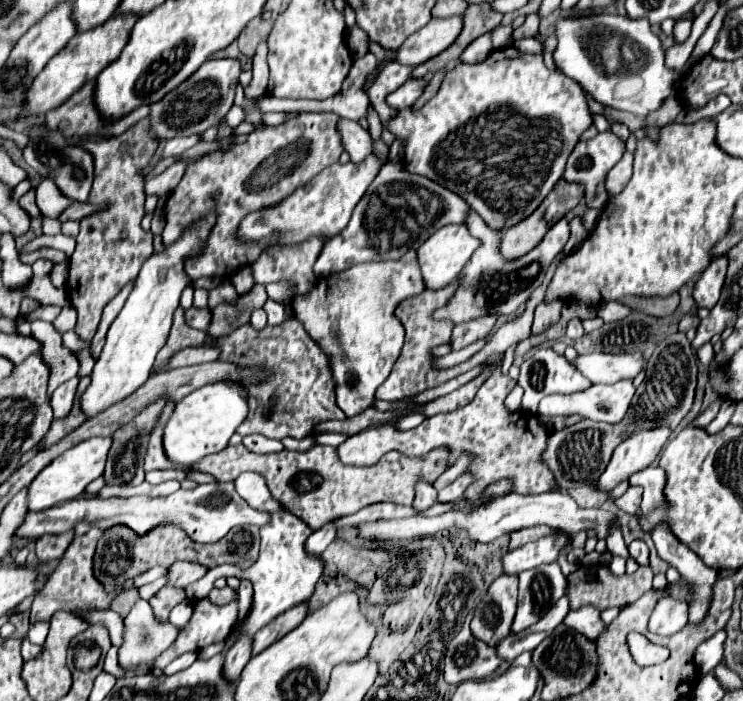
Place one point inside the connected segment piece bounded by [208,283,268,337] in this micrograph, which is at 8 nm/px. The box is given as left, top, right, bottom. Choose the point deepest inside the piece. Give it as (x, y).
(227, 316)

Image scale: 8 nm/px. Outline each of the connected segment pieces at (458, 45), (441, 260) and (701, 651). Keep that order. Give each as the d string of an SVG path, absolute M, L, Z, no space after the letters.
M482 3L482 5L470 5L470 9L464 15L464 29L460 31L460 35L456 37L454 45L448 47L444 53L440 53L436 59L430 59L422 65L418 65L412 71L412 79L422 79L426 73L434 73L440 67L444 67L448 61L454 61L460 57L460 53L468 47L468 43L472 43L476 37L488 33L490 29L498 27L502 21L502 13L492 11L490 3Z
M446 225L438 229L432 237L428 237L428 241L424 241L418 249L418 265L420 265L426 289L436 291L450 285L458 277L458 273L464 269L464 265L468 263L468 259L472 257L478 245L480 241L470 235L466 225Z
M722 629L696 649L696 665L700 667L702 675L710 673L720 663L724 655L724 641L726 641L726 633Z

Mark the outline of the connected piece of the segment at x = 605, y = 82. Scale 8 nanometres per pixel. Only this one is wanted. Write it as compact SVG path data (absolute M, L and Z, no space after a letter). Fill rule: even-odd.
M606 13L572 21L562 19L556 23L556 39L558 47L554 51L554 61L558 69L566 77L578 81L582 89L602 105L646 117L646 113L658 109L666 97L676 95L680 77L666 69L664 55L660 55L660 39L656 53L656 35L650 31L648 19L630 19ZM646 45L654 51L640 53L638 49L648 49Z

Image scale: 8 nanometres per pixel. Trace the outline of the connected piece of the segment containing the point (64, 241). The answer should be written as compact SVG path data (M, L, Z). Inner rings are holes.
M42 234L41 236L25 244L19 250L19 255L30 253L42 247L51 247L63 251L66 253L66 255L68 255L68 259L70 259L72 253L75 250L75 246L75 238L67 237L63 234L55 236L47 236Z

